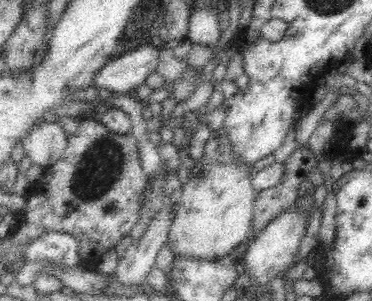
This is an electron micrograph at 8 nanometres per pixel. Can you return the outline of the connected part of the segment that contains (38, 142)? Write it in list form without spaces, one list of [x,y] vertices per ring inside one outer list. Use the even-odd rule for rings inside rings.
[[[54,119],[28,132],[22,145],[23,153],[30,158],[32,165],[47,167],[62,156],[67,140],[58,119]]]

